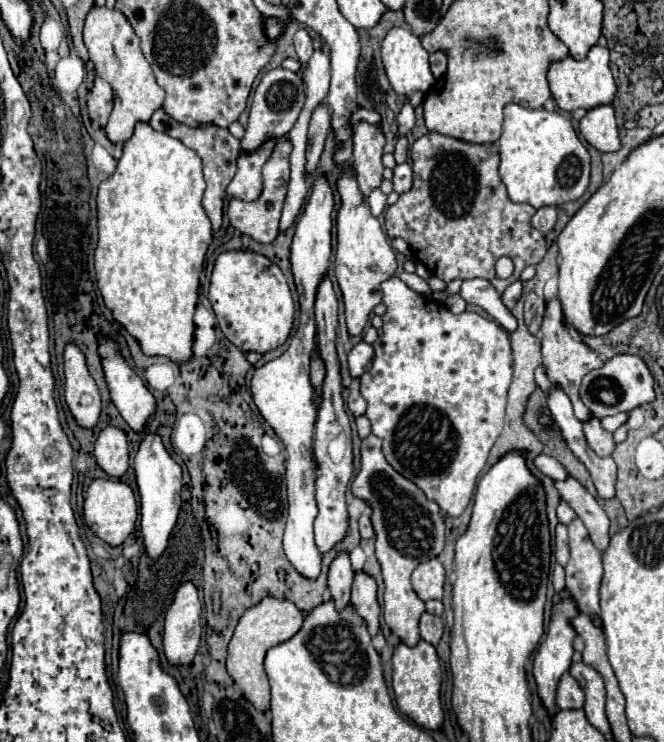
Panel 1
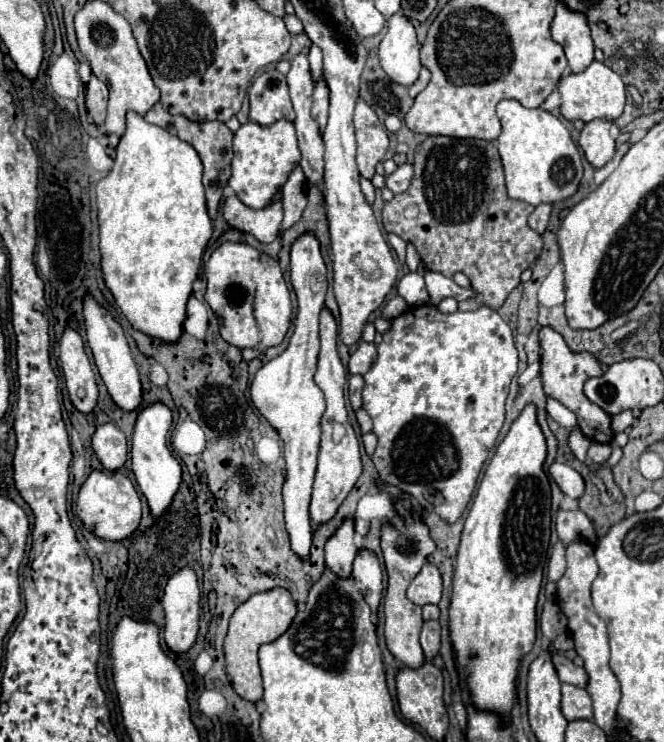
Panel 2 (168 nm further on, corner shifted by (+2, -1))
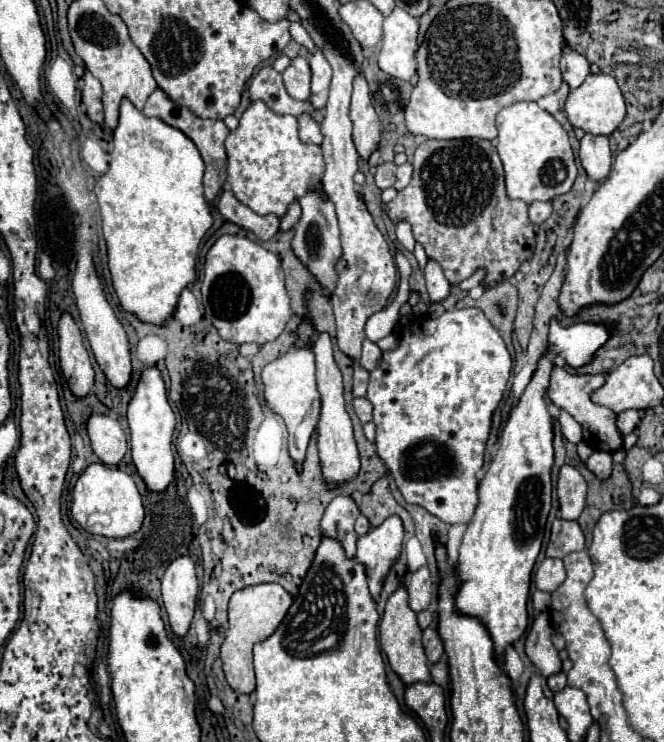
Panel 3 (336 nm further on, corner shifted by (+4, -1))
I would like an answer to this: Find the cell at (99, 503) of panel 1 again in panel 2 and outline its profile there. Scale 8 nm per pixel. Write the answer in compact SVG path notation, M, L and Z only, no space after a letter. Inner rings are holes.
M94 469L80 487L76 515L94 535L108 541L122 541L138 529L142 517L142 503L136 487L128 477L114 477L108 471Z

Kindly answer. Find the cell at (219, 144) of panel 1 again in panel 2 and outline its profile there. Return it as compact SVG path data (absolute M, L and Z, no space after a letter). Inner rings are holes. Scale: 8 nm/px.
M156 103L146 115L144 119L148 123L154 123L166 131L170 131L172 135L180 137L182 141L188 141L196 153L200 155L202 163L204 163L204 187L206 187L206 201L208 201L208 215L214 219L220 199L222 199L222 189L230 179L230 161L232 161L232 131L222 123L222 121L190 121L184 115L170 115L162 103Z

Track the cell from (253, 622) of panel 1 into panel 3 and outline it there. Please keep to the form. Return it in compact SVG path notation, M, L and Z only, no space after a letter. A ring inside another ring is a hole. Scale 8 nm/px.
M278 583L250 585L250 587L244 587L232 595L230 609L228 609L230 627L228 627L228 635L222 643L222 663L224 663L226 681L236 693L250 695L256 689L256 677L254 677L254 665L252 665L252 647L254 647L254 643L268 639L278 629L278 625L282 623L290 605L292 605L290 593Z

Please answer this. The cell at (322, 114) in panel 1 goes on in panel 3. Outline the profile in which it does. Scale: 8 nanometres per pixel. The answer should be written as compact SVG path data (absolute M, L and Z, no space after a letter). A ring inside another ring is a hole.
M316 49L310 57L310 69L312 69L312 95L310 95L310 105L316 111L322 111L326 101L328 101L328 91L330 91L330 77L332 77L332 69L328 65L328 61L324 59L322 51Z

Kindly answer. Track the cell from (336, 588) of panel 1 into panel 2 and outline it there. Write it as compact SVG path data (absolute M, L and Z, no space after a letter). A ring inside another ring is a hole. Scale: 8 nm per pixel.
M344 519L334 535L326 541L326 565L332 573L348 577L358 549L354 545L354 519Z

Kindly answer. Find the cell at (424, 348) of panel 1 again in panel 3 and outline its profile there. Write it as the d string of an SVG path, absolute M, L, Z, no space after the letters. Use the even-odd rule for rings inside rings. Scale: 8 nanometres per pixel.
M472 307L472 309L452 309L446 311L440 317L416 317L412 321L410 327L406 327L400 335L400 343L396 349L390 351L382 351L382 361L380 365L370 373L370 385L368 385L368 401L374 405L374 425L376 425L376 453L378 457L386 463L392 479L396 481L400 493L404 495L404 499L408 503L420 505L424 507L428 513L432 513L434 517L442 519L444 523L468 523L470 517L474 515L476 503L478 503L478 479L476 473L480 471L480 467L484 465L484 451L486 451L486 441L490 437L490 427L492 427L492 415L496 411L496 407L502 401L506 383L510 379L510 371L512 371L512 357L506 349L504 339L500 337L500 333L496 331L496 327L486 319L486 315Z

